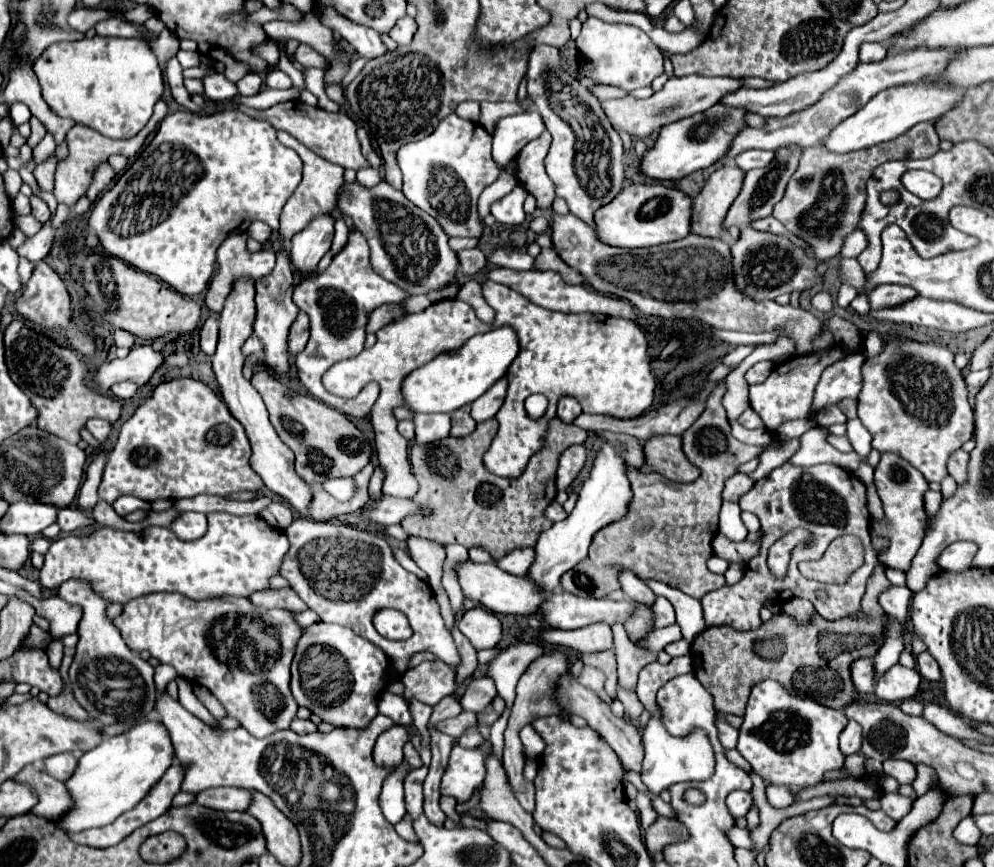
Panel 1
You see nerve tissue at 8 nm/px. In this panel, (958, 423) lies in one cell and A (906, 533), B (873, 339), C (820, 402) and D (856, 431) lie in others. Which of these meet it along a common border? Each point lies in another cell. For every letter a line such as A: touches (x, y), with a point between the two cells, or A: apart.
A: touches (909, 462)
B: touches (877, 353)
C: touches (861, 378)
D: touches (866, 429)

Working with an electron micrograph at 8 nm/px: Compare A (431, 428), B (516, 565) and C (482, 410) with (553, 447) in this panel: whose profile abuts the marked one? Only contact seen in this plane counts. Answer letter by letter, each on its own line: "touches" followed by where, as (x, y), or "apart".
A: touches (430, 440)
B: touches (514, 549)
C: touches (486, 419)

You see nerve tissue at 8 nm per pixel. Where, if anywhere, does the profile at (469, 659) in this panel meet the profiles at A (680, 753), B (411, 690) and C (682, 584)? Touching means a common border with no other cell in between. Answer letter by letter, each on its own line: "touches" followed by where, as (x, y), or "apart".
A: apart
B: touches (456, 676)
C: apart

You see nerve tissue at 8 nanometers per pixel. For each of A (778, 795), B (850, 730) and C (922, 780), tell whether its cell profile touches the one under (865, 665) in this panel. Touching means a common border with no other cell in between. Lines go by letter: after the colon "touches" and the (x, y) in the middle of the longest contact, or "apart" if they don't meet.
A: apart
B: apart
C: apart

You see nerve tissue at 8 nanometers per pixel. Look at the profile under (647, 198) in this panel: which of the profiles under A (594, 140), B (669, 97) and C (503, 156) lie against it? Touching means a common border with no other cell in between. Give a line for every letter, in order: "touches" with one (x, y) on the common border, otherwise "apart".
A: touches (605, 205)
B: apart
C: apart

